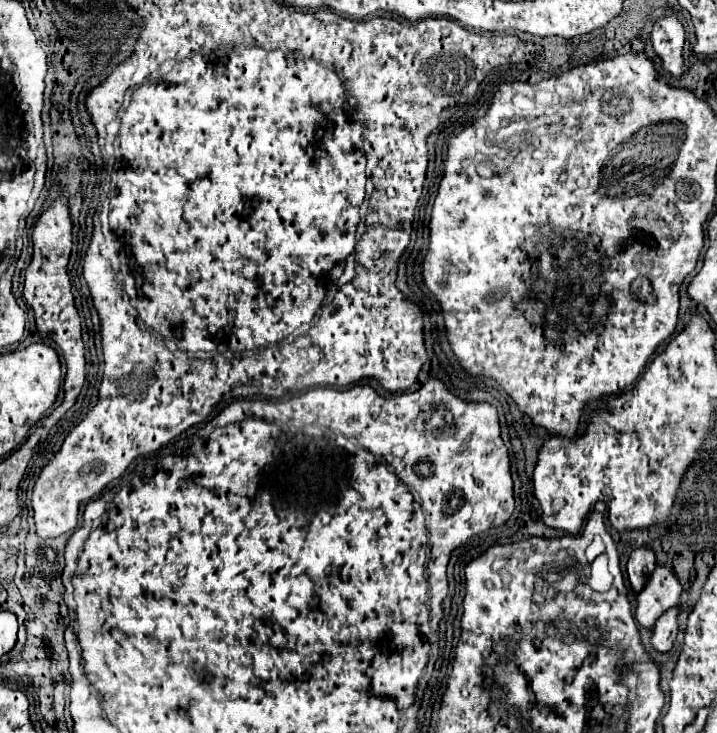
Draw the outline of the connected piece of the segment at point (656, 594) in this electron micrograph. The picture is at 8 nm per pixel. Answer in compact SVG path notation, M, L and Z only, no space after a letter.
M656 566L646 586L636 596L636 620L644 628L652 628L654 622L670 608L680 602L682 584L668 566Z

